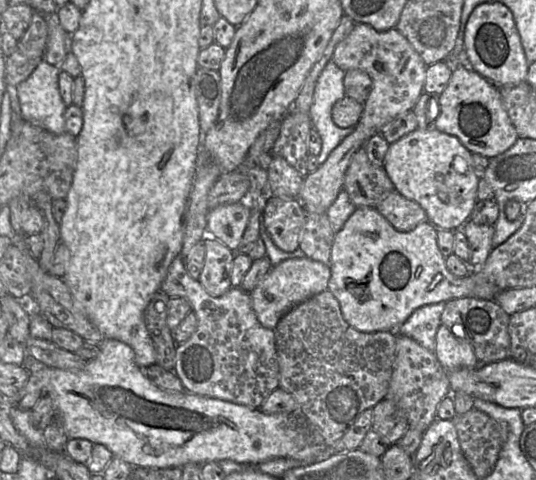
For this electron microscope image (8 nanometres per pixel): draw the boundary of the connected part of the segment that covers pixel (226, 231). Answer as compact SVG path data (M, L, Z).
M250 200L223 204L208 211L207 235L216 236L230 250L236 251L249 221Z

